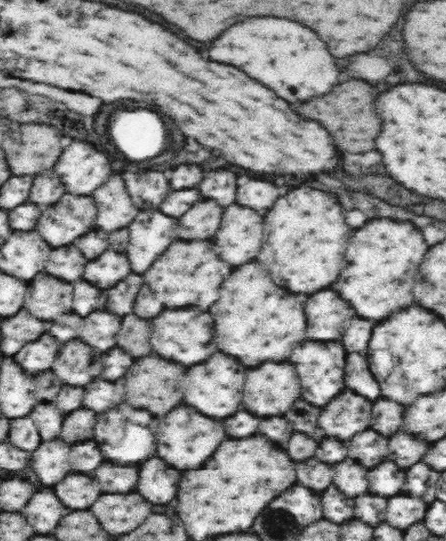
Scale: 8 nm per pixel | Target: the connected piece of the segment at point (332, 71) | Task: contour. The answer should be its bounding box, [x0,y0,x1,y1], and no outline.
[209,17,339,103]

